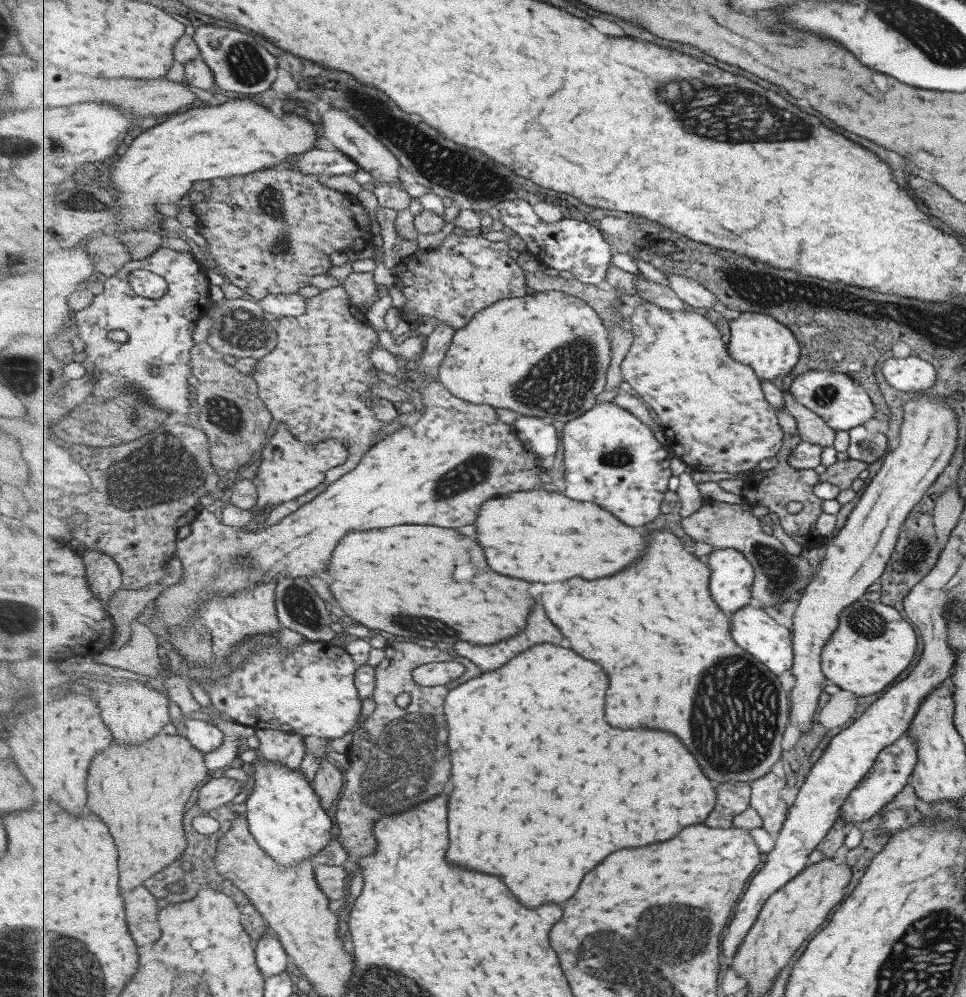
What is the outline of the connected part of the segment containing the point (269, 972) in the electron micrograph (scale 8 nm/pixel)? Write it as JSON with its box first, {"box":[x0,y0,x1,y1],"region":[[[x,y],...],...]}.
{"box":[255,930,292,976],"region":[[[272,930],[263,934],[263,938],[255,943],[255,948],[257,948],[257,964],[261,964],[261,972],[265,976],[275,976],[292,968],[290,956],[278,935]]]}

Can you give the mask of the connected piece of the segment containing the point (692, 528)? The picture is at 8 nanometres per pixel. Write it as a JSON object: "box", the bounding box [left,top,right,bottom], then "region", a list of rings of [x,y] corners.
{"box":[681,501,812,608],"region":[[[707,501],[696,514],[681,519],[684,532],[695,541],[706,542],[713,548],[735,548],[752,561],[756,569],[756,580],[753,582],[753,598],[763,603],[763,608],[776,608],[789,601],[797,590],[805,588],[812,578],[811,566],[801,554],[789,554],[783,542],[773,535],[763,532],[763,522],[751,512],[743,510],[740,504],[729,504],[721,501]]]}

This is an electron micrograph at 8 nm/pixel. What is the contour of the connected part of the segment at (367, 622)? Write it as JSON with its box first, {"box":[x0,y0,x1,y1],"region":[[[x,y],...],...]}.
{"box":[329,524,537,644],"region":[[[409,524],[373,532],[349,532],[349,536],[341,542],[341,548],[333,552],[333,572],[329,572],[329,576],[335,578],[335,582],[331,582],[331,590],[346,619],[353,616],[353,620],[359,620],[369,629],[387,630],[389,634],[409,639],[425,638],[434,643],[439,642],[439,620],[441,642],[449,644],[459,640],[467,640],[471,644],[495,644],[503,640],[503,636],[513,638],[527,628],[529,616],[537,602],[529,594],[531,584],[527,580],[501,576],[499,572],[487,568],[481,544],[453,528]]]}

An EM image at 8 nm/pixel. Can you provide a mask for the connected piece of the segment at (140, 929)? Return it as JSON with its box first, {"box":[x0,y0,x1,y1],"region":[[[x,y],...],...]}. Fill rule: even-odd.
{"box":[125,888,161,946],"region":[[[137,888],[137,892],[125,894],[125,904],[129,908],[129,928],[137,946],[157,942],[161,938],[157,898],[147,888]]]}

